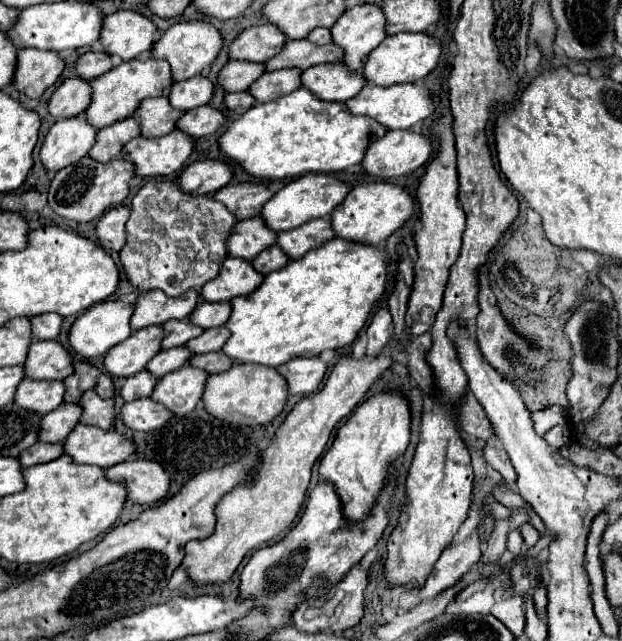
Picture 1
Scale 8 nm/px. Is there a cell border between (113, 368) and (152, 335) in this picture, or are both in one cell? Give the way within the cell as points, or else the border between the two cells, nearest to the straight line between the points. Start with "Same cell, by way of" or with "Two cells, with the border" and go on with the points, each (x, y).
Same cell, by way of (116, 358)

